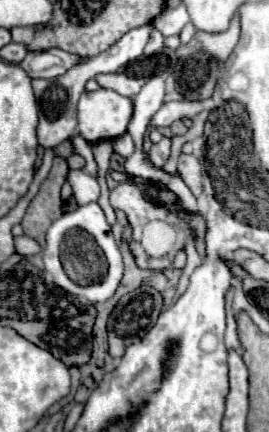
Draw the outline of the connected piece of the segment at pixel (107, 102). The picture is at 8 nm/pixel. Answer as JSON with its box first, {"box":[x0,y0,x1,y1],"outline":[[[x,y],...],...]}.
{"box":[78,88,132,144],"outline":[[[98,88],[96,92],[82,92],[78,102],[78,132],[90,144],[98,140],[114,140],[126,132],[126,126],[132,118],[132,102],[126,96],[120,96],[114,90]]]}

